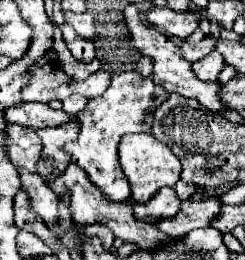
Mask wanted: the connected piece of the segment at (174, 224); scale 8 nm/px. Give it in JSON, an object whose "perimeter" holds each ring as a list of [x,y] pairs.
{"perimeter":[[[210,198],[202,202],[186,200],[182,202],[182,208],[176,216],[158,222],[158,230],[162,230],[168,236],[184,236],[194,228],[208,228],[220,216],[222,206],[224,204],[218,198]]]}

